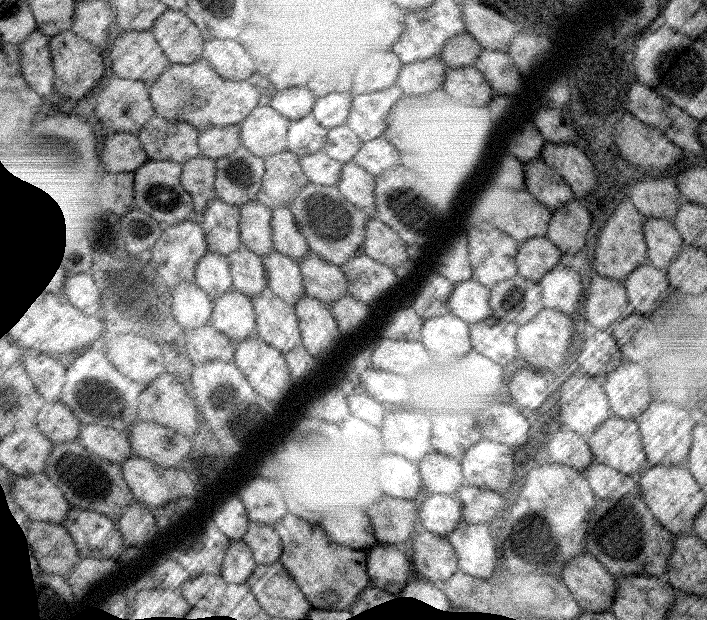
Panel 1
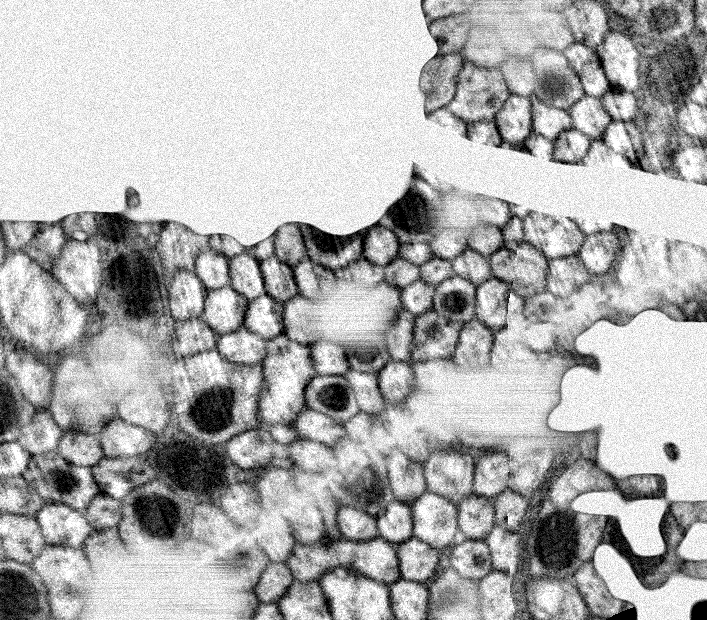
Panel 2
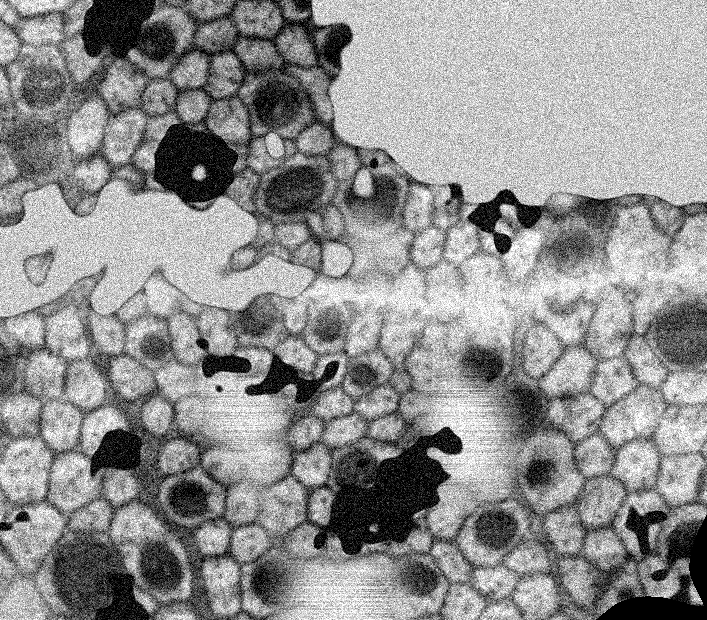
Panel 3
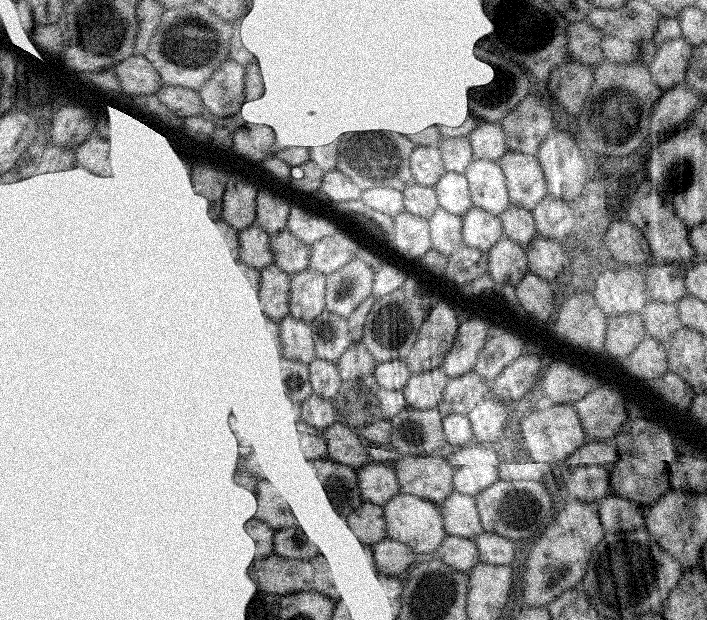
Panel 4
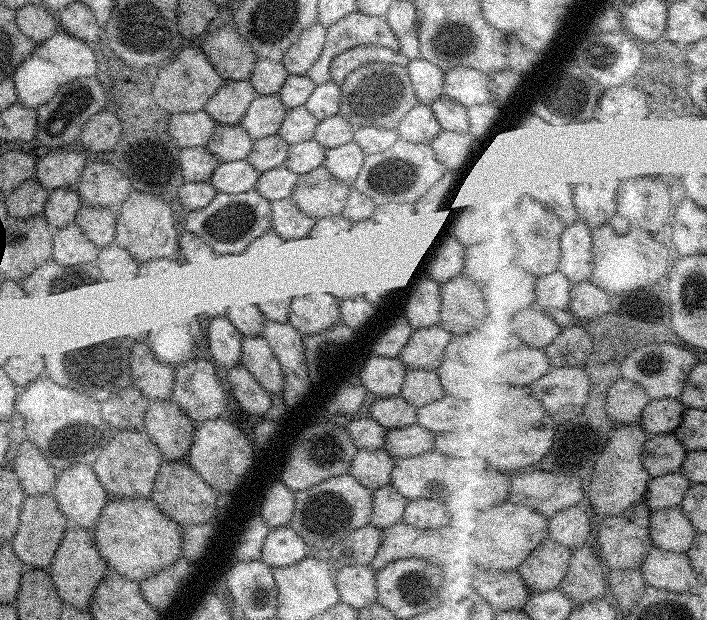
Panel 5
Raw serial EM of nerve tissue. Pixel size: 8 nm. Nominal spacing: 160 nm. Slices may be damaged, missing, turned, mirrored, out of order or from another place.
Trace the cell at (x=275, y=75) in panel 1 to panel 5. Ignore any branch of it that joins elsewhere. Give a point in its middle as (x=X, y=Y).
(x=501, y=11)

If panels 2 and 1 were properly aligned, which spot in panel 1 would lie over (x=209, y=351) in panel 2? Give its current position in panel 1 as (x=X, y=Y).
(x=226, y=351)

